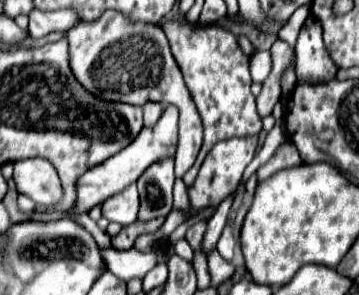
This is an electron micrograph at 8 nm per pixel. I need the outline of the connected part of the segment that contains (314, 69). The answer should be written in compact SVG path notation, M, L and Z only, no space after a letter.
M309 16L303 24L295 54L298 79L321 83L335 78L337 66L323 44L321 24L315 16Z

